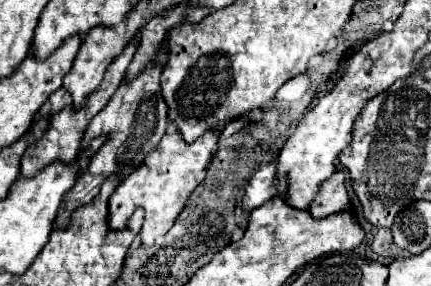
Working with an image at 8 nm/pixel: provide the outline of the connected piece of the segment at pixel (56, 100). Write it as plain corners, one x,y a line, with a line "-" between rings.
59,88
59,90
53,92
51,98
49,98
49,116
53,116
55,112
59,112
61,108
71,106
71,104
73,104
73,98
69,96
69,92
65,92
65,88

